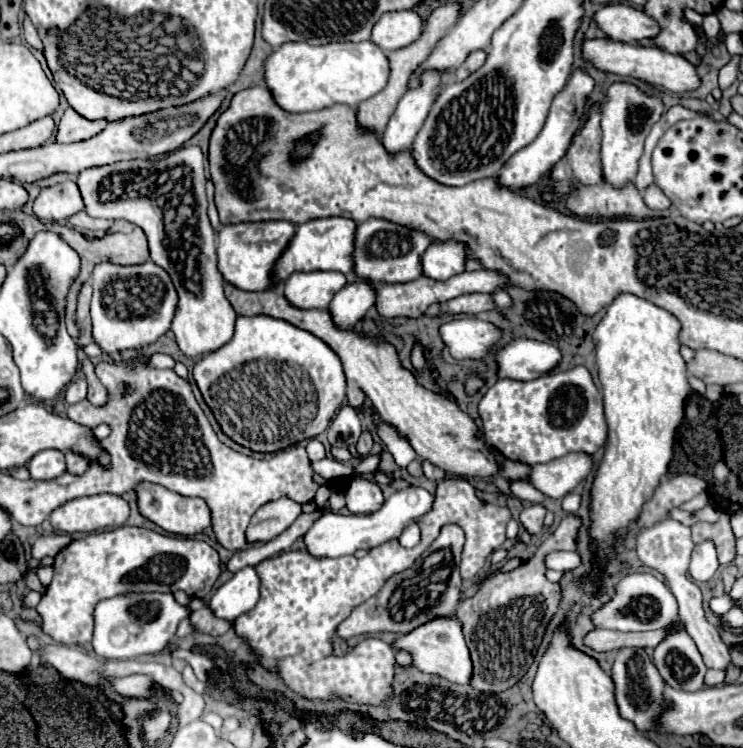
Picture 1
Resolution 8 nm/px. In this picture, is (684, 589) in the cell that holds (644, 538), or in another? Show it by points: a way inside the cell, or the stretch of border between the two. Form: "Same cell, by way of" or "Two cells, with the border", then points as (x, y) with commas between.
Same cell, by way of (663, 564)

